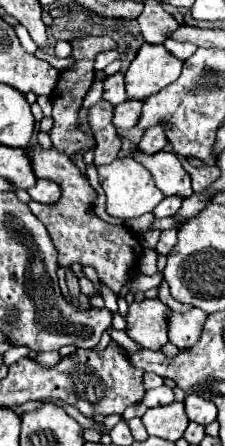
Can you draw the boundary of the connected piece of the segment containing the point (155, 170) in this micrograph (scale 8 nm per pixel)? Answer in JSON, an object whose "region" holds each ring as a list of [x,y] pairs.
{"region":[[[135,149],[131,155],[153,175],[153,181],[163,191],[163,195],[181,195],[181,197],[193,195],[189,173],[183,169],[175,153],[157,151],[153,155],[145,155],[143,151]]]}

